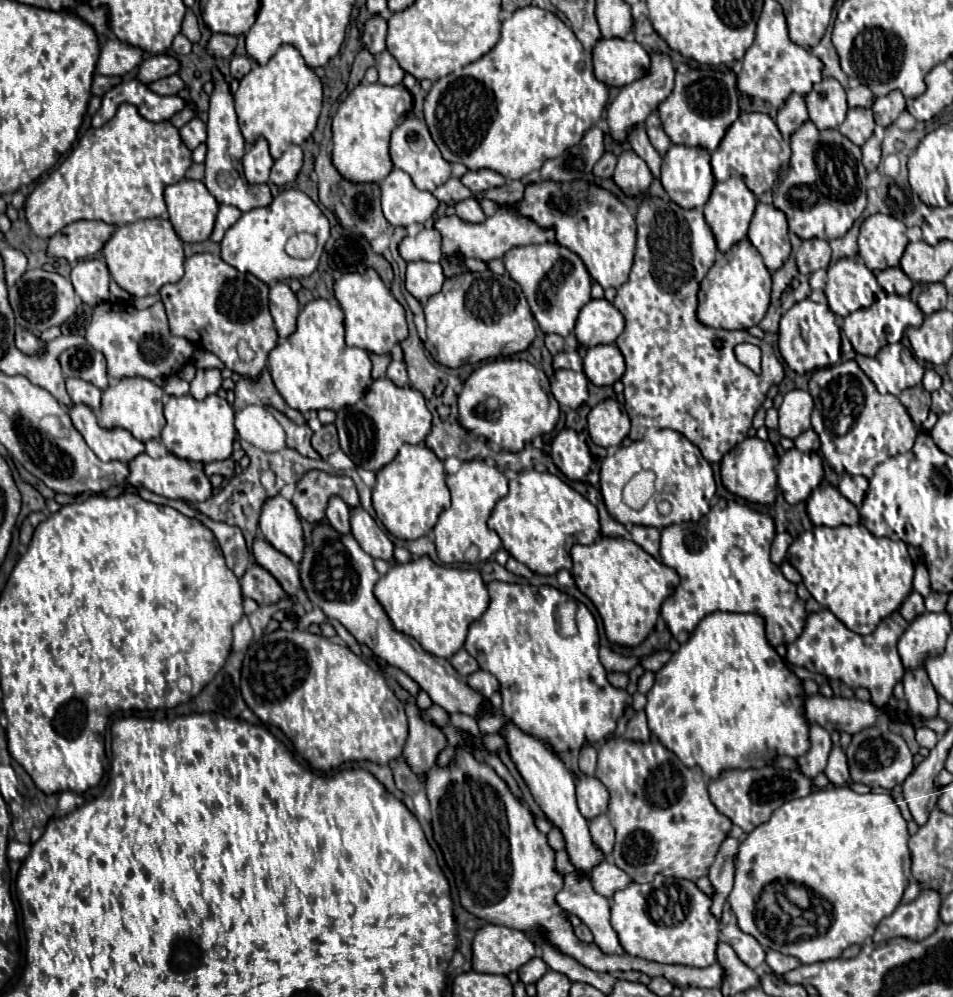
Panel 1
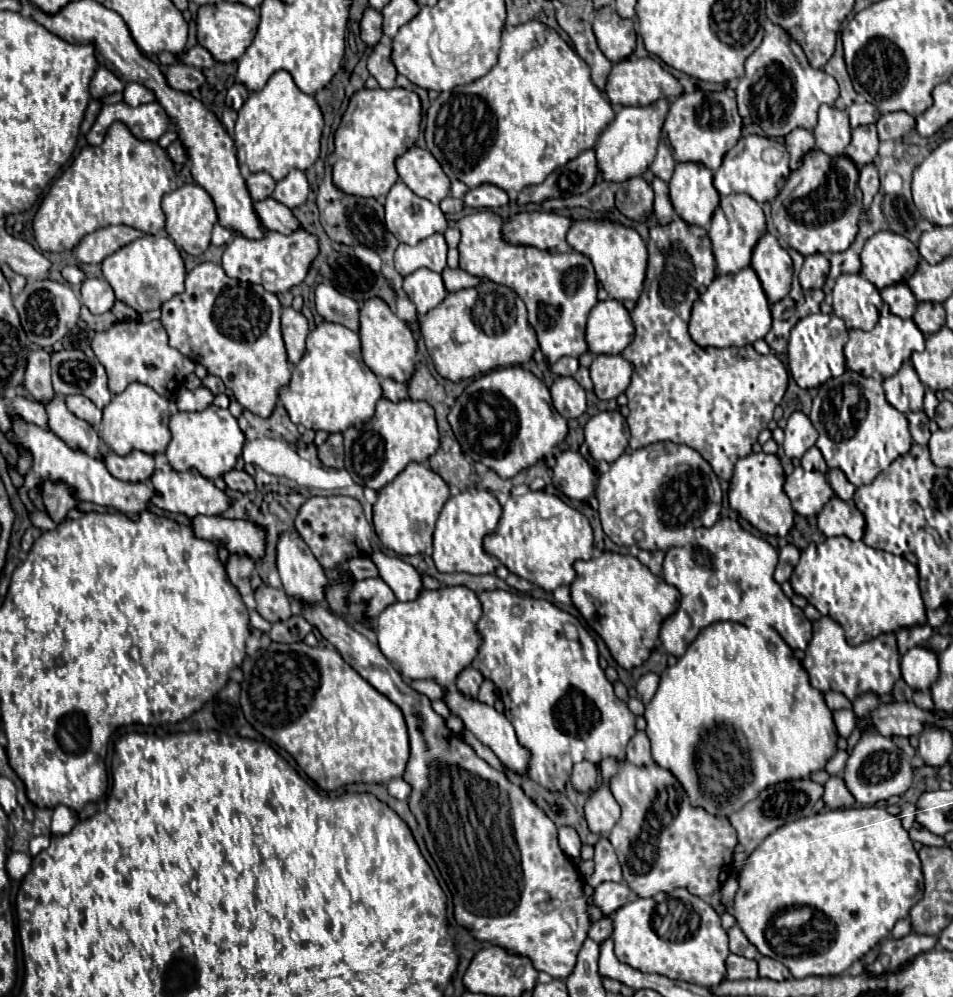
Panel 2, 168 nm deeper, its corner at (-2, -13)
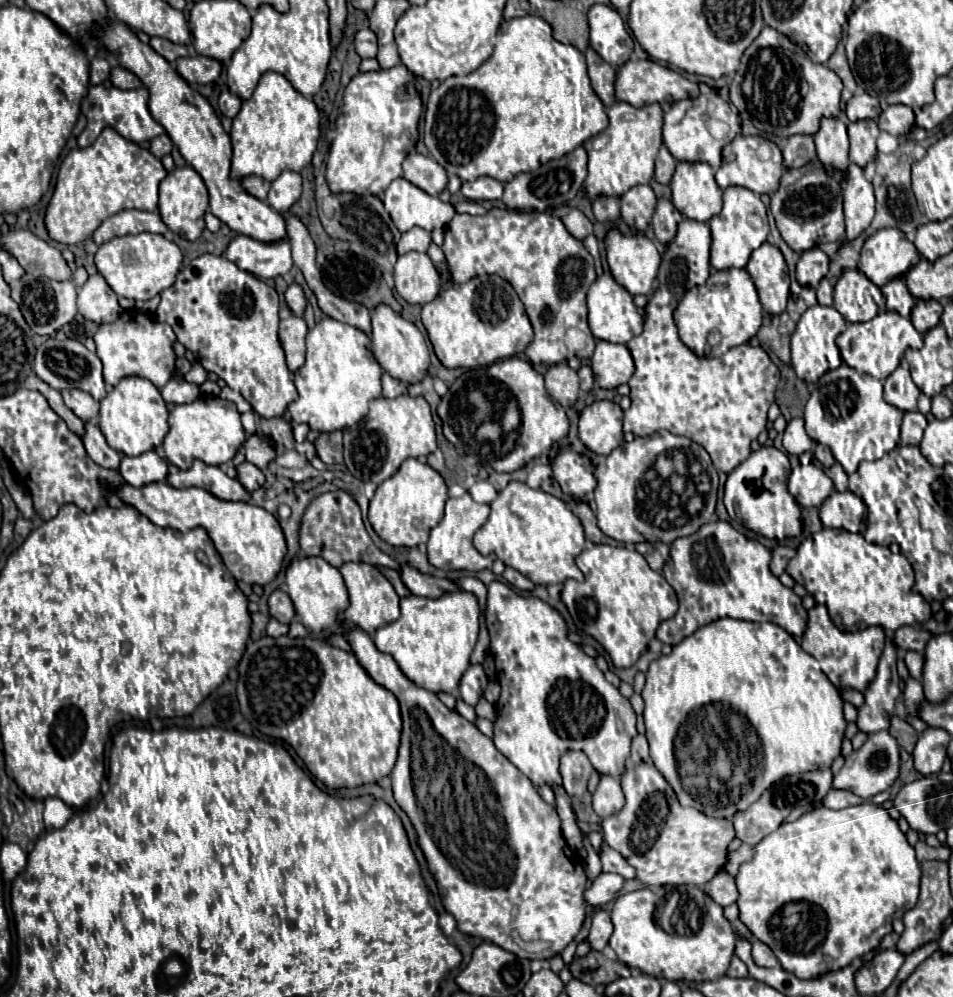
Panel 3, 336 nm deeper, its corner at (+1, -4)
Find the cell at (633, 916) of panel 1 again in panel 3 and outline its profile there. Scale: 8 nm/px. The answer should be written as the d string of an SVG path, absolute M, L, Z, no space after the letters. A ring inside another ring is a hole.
M686 886L682 900L696 900L700 910L698 930L692 934L668 934L654 922L656 890L642 888L616 898L612 908L614 934L610 938L610 948L616 952L618 960L630 968L638 968L658 980L716 980L726 974L730 958L734 954L734 930L722 914L722 906L712 902L702 888Z

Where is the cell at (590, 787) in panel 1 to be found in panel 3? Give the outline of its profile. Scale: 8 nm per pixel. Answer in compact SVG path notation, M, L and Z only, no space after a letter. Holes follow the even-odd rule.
M602 776L596 792L592 794L592 806L600 818L608 818L616 814L624 806L624 794L620 788L620 780L612 776Z

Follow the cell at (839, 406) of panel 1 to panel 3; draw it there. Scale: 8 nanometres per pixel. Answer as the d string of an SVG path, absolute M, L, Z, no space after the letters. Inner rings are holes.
M844 362L836 370L828 370L816 382L804 410L808 436L818 444L828 446L846 474L854 474L860 462L878 460L898 446L902 416L902 410L884 402L880 380L848 368Z

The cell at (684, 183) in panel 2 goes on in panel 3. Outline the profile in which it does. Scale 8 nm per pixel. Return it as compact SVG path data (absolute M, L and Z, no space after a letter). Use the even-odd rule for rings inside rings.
M678 162L676 172L670 182L672 202L680 210L682 216L698 222L708 222L712 216L722 210L722 190L714 180L714 170L704 162Z

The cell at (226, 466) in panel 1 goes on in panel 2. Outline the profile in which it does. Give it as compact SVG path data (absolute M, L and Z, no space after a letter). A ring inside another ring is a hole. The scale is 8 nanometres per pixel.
M229 471L223 475L225 483L229 489L235 489L235 491L241 491L241 493L249 493L249 491L255 491L255 479L245 473L245 471Z

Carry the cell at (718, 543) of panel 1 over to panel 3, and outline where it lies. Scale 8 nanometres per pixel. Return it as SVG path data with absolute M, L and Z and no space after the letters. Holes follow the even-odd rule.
M724 520L708 522L698 532L676 538L670 544L670 558L664 564L662 574L676 590L680 610L674 618L664 620L658 626L656 638L676 646L696 628L724 616L750 622L774 622L788 634L800 638L808 624L808 612L800 598L770 572L768 564L770 550L758 540L746 538Z

